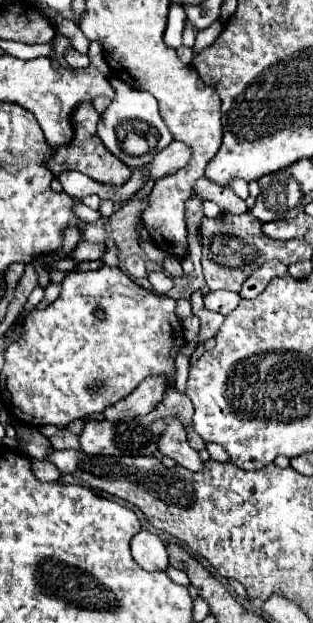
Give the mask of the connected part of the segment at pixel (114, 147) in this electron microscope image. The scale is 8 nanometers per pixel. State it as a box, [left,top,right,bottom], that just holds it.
[97,79,173,169]

